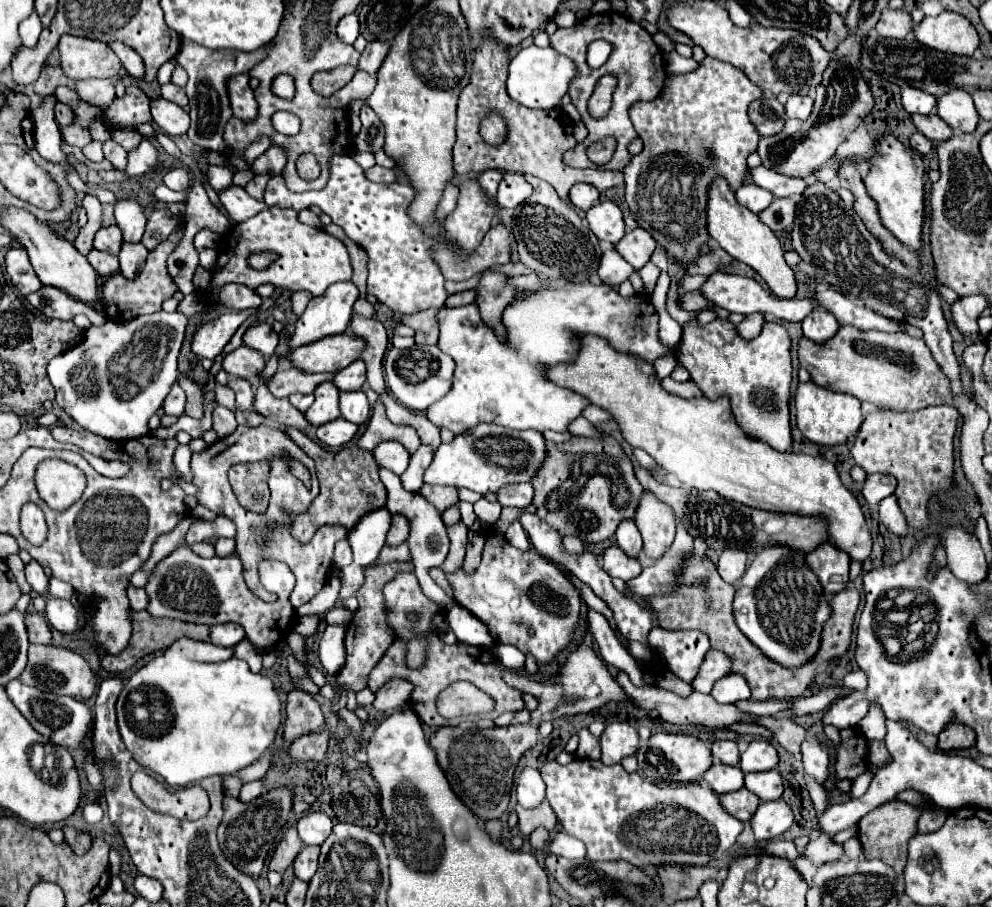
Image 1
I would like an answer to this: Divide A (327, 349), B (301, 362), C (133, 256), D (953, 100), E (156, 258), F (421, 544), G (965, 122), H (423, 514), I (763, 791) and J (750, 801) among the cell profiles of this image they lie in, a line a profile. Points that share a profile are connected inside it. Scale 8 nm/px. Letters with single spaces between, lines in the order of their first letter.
A B
C
D G
E
F H
I
J

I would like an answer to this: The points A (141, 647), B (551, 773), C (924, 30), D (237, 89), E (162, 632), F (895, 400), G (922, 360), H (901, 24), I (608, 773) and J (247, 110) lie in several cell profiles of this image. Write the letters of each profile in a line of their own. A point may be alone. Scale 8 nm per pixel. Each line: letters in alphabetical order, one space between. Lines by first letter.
A E
B I
C
D J
F G
H

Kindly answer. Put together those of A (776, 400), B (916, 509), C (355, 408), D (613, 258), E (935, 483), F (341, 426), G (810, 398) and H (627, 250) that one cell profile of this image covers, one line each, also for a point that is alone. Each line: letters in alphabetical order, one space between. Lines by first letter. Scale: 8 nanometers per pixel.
A
B E
C
D
F
G
H

